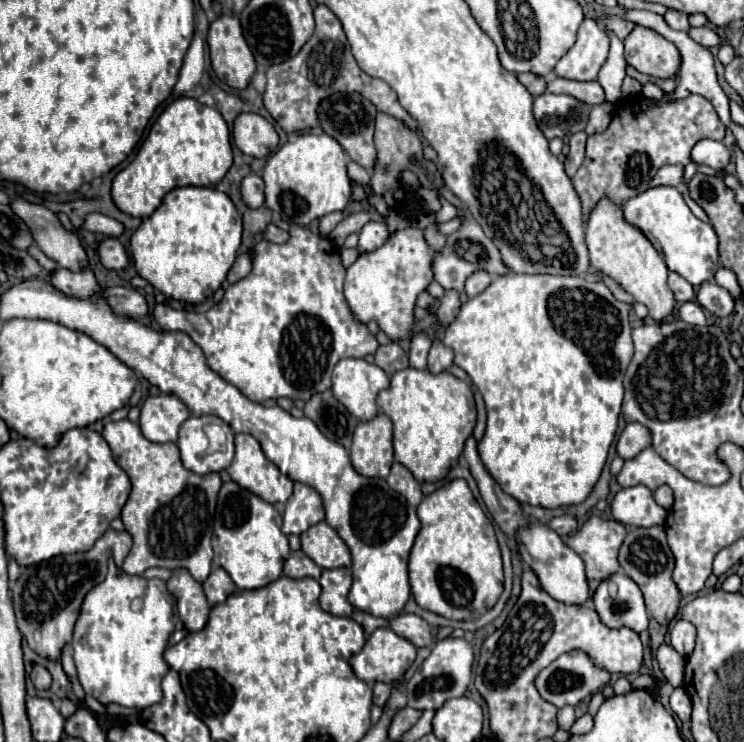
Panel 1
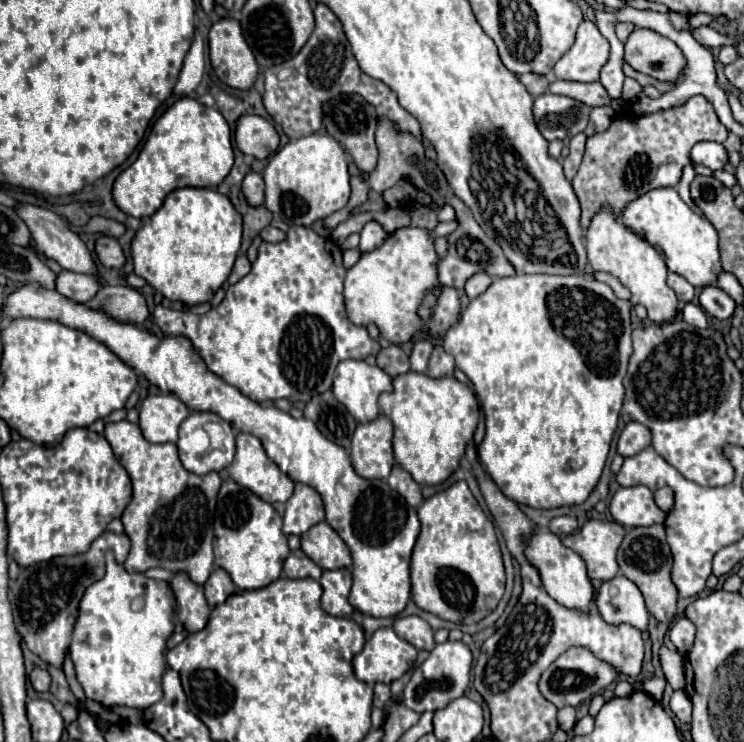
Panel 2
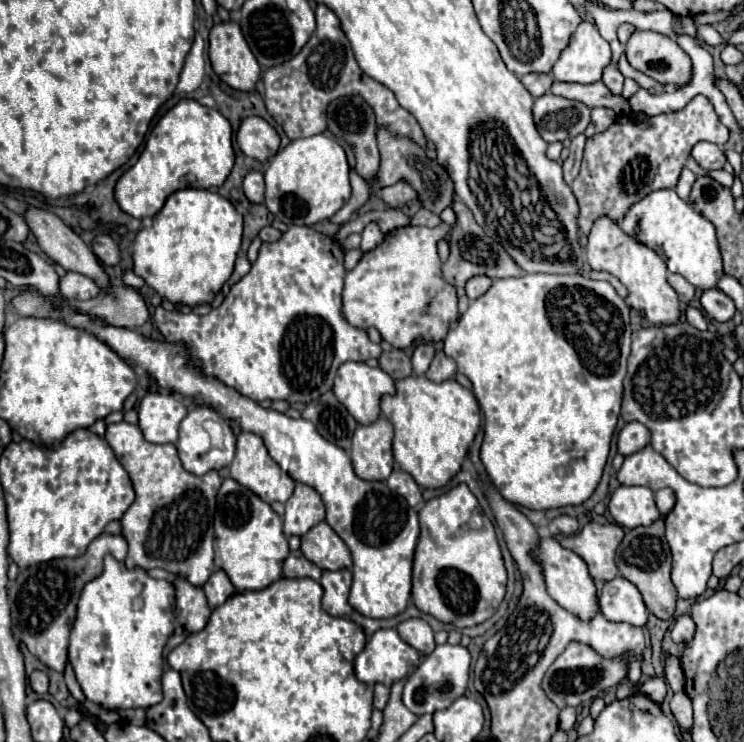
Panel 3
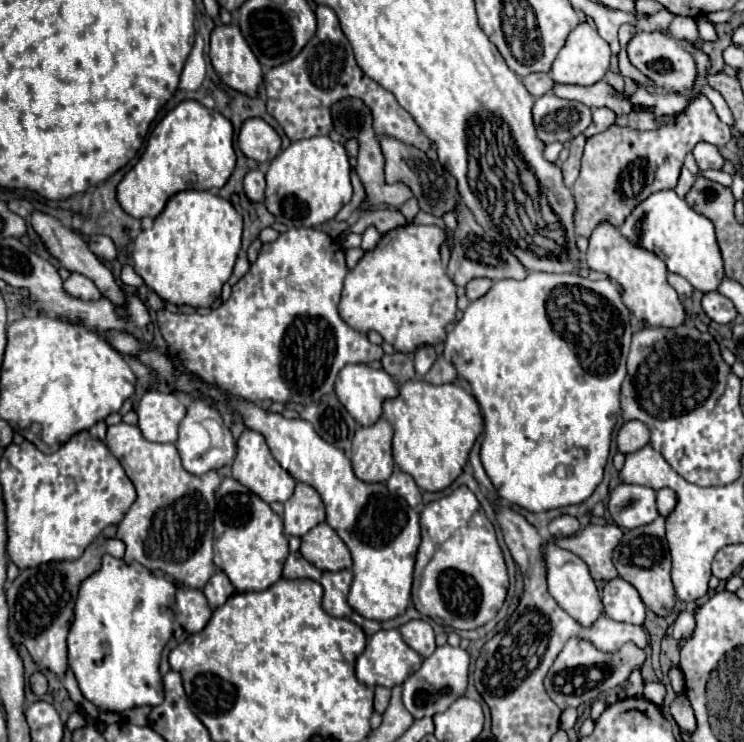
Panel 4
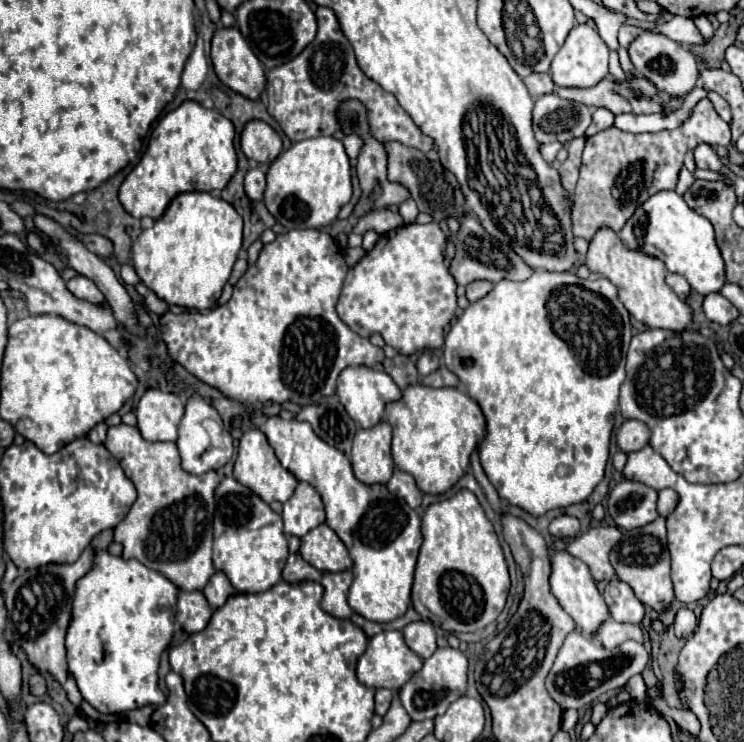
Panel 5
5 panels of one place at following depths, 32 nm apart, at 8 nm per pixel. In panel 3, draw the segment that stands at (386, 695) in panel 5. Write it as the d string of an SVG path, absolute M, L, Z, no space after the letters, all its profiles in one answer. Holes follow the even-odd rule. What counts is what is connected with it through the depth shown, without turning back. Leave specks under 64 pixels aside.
M376 684L376 690L374 690L374 708L376 710L384 710L388 700L390 700L390 688L382 686L382 684Z

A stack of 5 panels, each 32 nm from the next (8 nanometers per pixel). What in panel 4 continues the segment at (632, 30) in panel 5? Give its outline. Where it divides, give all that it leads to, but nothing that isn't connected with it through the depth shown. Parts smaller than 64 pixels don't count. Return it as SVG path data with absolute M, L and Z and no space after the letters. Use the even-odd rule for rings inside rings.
M622 24L622 26L620 26L620 32L618 32L620 46L622 46L622 48L626 48L626 46L628 46L628 42L630 42L630 38L632 38L636 32L638 32L638 28L636 28L636 26L632 26L632 24Z

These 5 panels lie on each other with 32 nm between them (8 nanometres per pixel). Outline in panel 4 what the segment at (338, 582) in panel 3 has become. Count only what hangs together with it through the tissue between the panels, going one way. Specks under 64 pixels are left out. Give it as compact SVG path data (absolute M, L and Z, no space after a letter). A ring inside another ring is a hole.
M340 570L340 572L324 572L320 580L324 588L324 598L322 598L322 608L336 618L350 618L352 608L348 606L348 590L352 584L352 572L350 570Z

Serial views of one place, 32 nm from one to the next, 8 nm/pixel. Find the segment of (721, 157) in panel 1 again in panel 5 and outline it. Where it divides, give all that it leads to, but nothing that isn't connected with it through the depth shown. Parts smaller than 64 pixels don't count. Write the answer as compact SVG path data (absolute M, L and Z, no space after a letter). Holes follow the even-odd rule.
M700 144L694 148L694 160L696 160L698 168L706 168L712 172L720 172L720 168L722 168L718 154L708 144Z

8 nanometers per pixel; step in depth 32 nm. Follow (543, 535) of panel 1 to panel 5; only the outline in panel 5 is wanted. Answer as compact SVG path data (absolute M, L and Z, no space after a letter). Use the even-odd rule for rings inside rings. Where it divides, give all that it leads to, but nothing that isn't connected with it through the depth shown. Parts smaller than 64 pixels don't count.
M554 552L552 556L552 574L550 574L550 588L552 594L558 598L560 606L574 618L576 626L586 636L596 636L600 626L610 618L610 610L602 598L602 594L596 588L596 582L592 580L592 574L588 572L588 566L582 560L576 560L568 552Z

